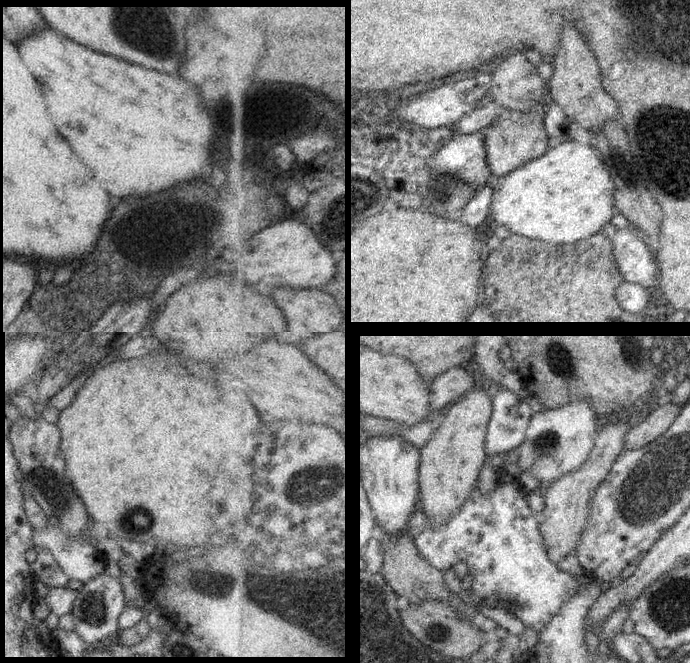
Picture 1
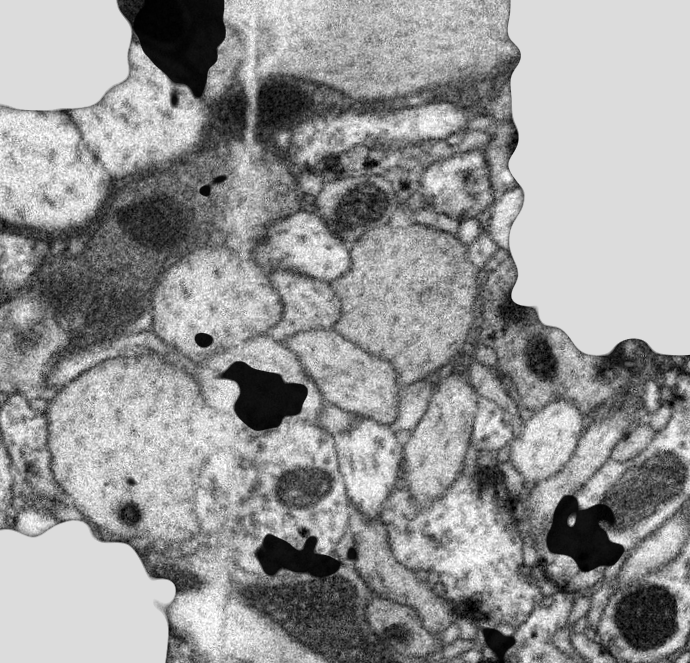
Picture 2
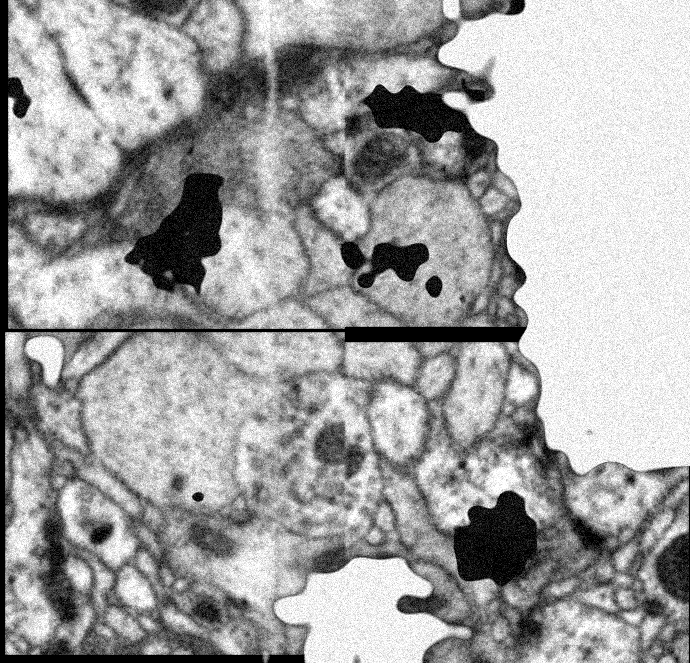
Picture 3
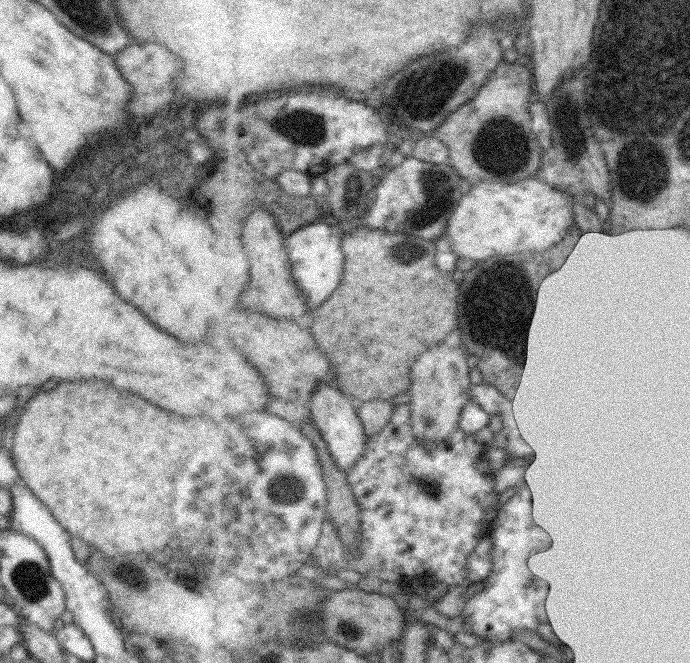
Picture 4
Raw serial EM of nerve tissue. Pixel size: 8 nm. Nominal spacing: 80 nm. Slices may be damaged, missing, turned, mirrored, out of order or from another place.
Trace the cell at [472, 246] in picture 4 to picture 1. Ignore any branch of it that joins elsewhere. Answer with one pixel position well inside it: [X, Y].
[569, 195]

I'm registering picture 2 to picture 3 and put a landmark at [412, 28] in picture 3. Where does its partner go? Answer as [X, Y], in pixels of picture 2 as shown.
[409, 72]

